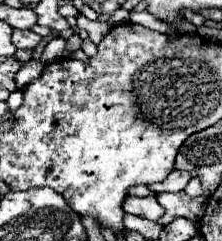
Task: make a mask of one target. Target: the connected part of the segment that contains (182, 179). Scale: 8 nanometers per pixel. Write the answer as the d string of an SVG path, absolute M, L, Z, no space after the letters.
M171 171L169 173L169 177L165 179L165 181L161 181L161 183L151 183L151 185L147 185L153 193L165 193L165 191L171 191L171 193L177 193L177 191L181 191L181 189L185 189L185 185L189 183L189 179L191 179L191 175L187 173L187 171Z

